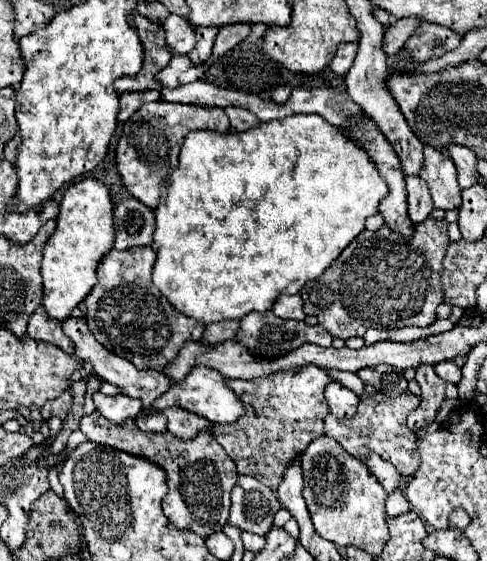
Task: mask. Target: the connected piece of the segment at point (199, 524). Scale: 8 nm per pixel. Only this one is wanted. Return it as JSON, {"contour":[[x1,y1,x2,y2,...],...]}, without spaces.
{"contour":[[98,412,84,416,80,420,80,430,92,442,112,446,140,458,150,458,166,472,168,494,162,500,162,510,170,524,174,524,176,528,192,530,194,534,206,538,214,532,220,532,228,522,230,492,236,484,238,472,230,456,226,456,224,448,210,432,198,432,194,440,178,440,176,436,170,436,170,432,142,432,134,420,126,420,126,424,114,424]]}

